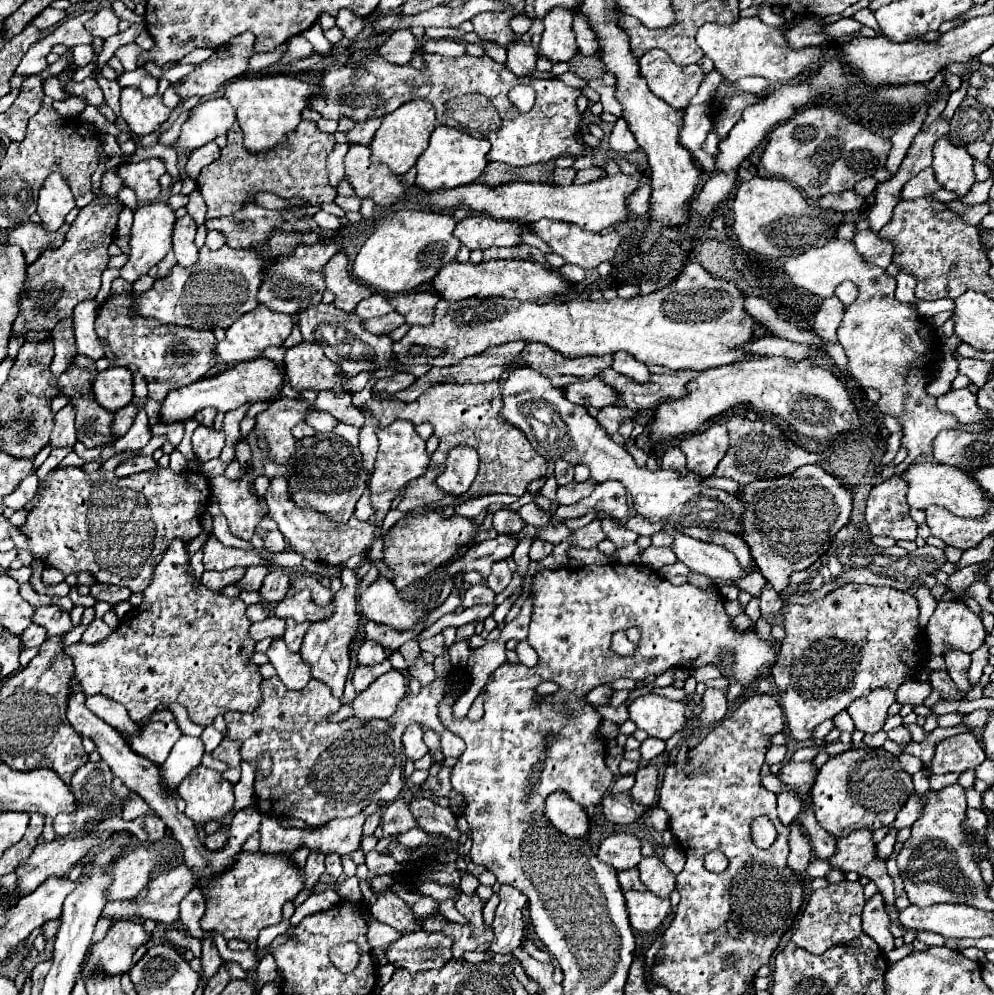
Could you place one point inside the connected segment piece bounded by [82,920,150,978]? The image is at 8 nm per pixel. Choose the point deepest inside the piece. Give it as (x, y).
(114, 954)

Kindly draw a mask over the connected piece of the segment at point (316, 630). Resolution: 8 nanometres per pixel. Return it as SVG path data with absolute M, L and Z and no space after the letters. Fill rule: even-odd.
M344 568L340 580L342 580L342 588L332 598L336 614L326 622L312 624L308 634L304 636L304 642L300 648L302 658L312 668L312 676L316 680L324 682L332 690L332 694L338 698L342 698L342 694L344 694L344 684L346 684L346 678L350 672L350 644L358 634L358 620L360 620L358 618L358 604L356 604L356 588L358 588L356 572Z

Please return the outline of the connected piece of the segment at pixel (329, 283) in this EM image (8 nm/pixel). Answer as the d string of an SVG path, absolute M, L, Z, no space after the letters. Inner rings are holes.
M338 252L328 260L324 266L326 274L326 288L334 294L334 304L344 312L354 312L360 300L372 296L374 292L368 290L368 286L356 282L348 270L348 256L346 252Z

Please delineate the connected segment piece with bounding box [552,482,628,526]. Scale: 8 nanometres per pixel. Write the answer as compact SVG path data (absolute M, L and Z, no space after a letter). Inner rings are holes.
M604 482L594 488L594 492L588 498L582 498L580 502L572 506L558 506L556 516L552 518L552 524L560 524L564 518L578 518L588 512L598 512L600 516L614 518L618 522L628 520L628 506L626 506L626 490L622 482Z

